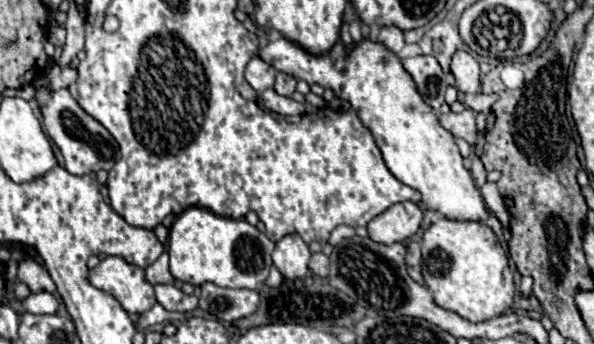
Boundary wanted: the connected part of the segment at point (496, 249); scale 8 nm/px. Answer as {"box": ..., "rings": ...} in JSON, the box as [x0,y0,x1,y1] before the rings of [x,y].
{"box":[422,220,514,322],"rings":[[[440,220],[432,224],[422,238],[422,274],[436,304],[470,322],[506,314],[514,300],[514,278],[508,268],[508,256],[492,228],[482,222]]]}

